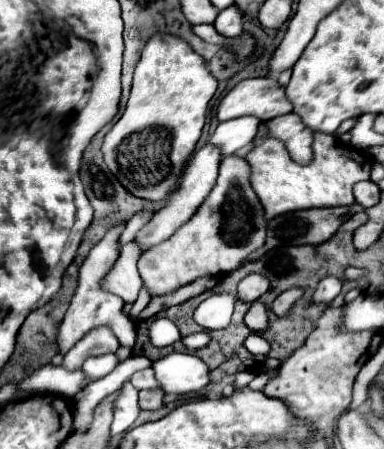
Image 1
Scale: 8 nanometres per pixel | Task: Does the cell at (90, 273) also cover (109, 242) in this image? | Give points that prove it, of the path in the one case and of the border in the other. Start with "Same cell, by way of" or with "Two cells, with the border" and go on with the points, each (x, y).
Same cell, by way of (99, 258)

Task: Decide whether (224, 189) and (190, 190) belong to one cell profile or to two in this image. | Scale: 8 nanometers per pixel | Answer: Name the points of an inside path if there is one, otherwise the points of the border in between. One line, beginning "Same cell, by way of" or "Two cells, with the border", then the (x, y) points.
Two cells, with the border (167, 240), (195, 215), (199, 206), (207, 199), (213, 186), (216, 184), (219, 166), (224, 157)

